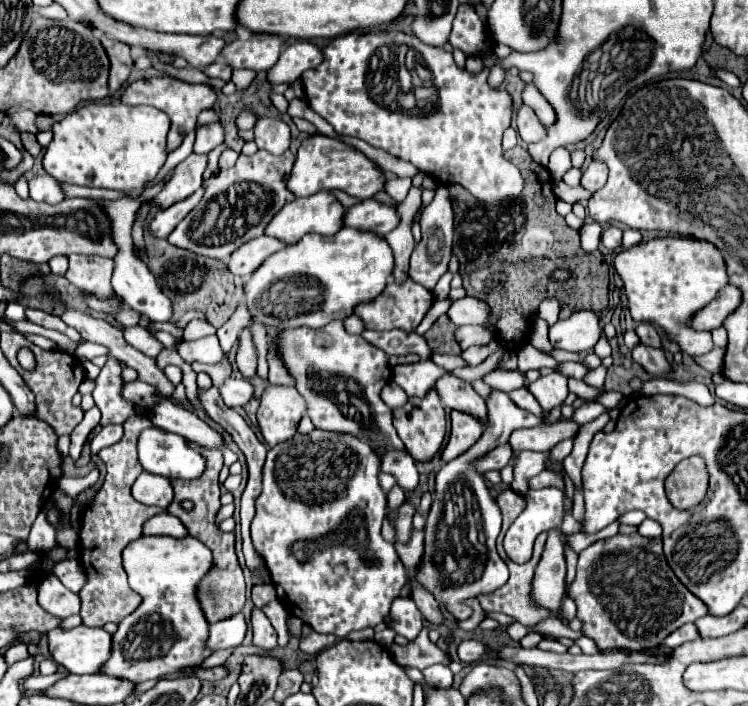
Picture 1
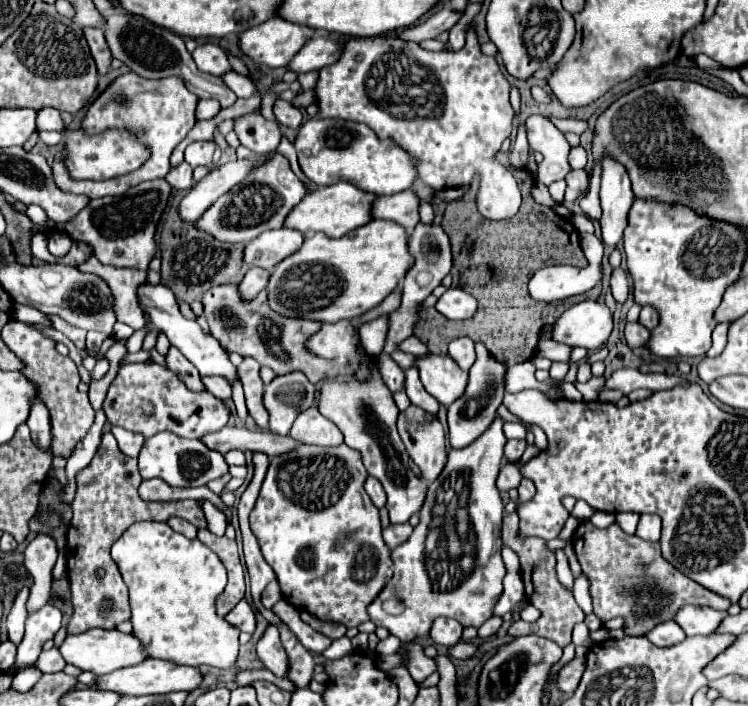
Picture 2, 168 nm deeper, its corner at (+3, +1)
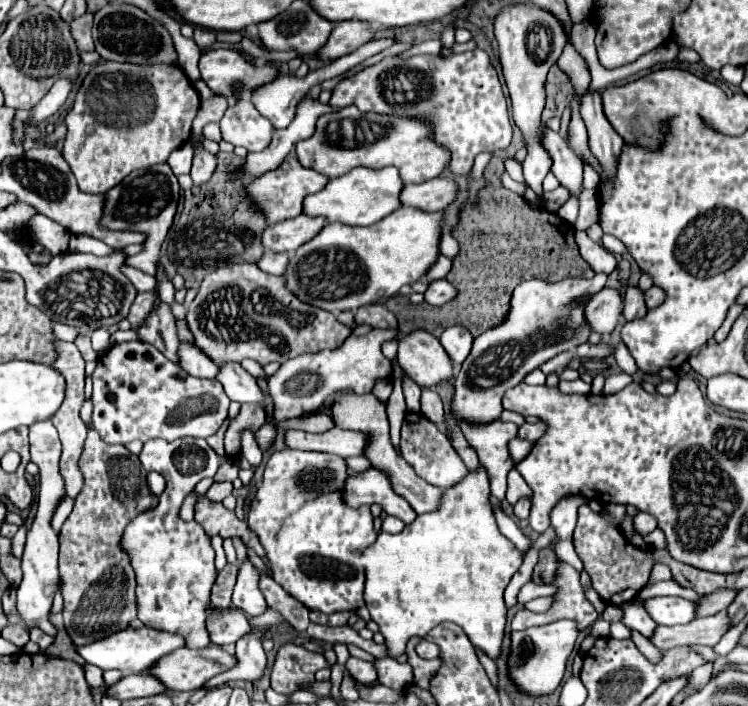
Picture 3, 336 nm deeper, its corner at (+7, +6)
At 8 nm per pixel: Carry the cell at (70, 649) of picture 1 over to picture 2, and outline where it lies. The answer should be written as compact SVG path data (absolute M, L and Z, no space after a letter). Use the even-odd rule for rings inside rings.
M89 629L87 633L81 633L81 635L67 635L59 651L69 665L75 665L83 671L91 671L95 675L107 675L117 669L137 665L149 657L147 651L143 651L143 645L135 635L125 635L117 629L111 629L111 631Z

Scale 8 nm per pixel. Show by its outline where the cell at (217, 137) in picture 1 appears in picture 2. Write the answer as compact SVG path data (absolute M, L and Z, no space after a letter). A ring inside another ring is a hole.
M191 143L185 151L185 161L191 167L199 167L199 165L207 167L211 165L213 151L215 151L215 143Z

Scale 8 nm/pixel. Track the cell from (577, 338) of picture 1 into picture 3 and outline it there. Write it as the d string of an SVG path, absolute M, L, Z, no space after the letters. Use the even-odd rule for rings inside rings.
M603 288L585 304L585 320L589 328L597 334L609 334L617 326L621 314L619 290Z

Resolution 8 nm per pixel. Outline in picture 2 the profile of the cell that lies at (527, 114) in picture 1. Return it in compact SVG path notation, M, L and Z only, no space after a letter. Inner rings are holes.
M533 115L527 119L527 139L531 149L543 155L543 161L539 163L541 183L551 185L571 173L571 165L567 161L571 145L547 117Z

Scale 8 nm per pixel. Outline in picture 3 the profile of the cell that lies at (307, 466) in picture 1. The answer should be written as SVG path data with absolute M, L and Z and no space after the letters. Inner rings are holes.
M279 450L271 454L263 482L257 488L247 522L251 530L259 536L267 558L271 562L273 580L293 598L303 602L309 610L333 614L355 612L363 608L363 586L365 568L361 562L363 550L377 540L377 530L373 528L373 516L369 506L351 508L345 500L317 500L323 494L337 494L341 498L347 480L347 462L341 456L325 452L303 452L303 450Z

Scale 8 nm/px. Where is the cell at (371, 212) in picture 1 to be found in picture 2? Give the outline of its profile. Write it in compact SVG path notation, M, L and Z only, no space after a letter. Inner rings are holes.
M401 191L395 195L381 195L373 203L375 219L391 219L405 229L415 229L419 223L421 199L413 191Z

